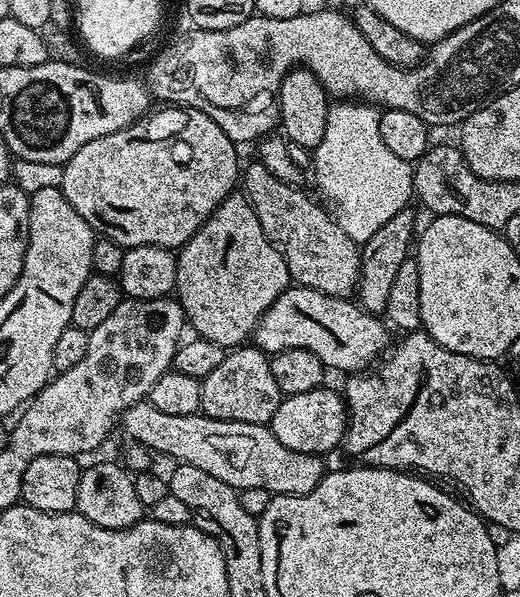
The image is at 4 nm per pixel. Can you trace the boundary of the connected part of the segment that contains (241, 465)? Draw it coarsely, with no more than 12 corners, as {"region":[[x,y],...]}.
{"region":[[148,399],[119,428],[150,453],[238,490],[306,496],[321,456],[272,427],[163,414]]}

